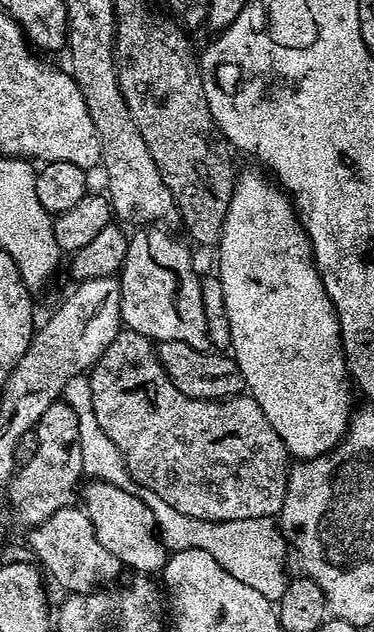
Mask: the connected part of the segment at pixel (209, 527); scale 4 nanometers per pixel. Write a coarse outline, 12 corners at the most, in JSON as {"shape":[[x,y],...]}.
{"shape":[[67,381],[83,472],[143,501],[170,552],[203,549],[263,597],[283,597],[287,540],[272,518],[212,523],[131,477],[91,405]]}

